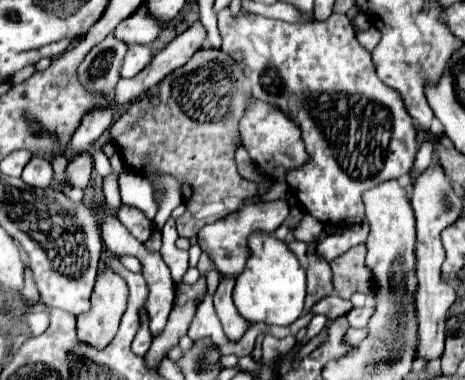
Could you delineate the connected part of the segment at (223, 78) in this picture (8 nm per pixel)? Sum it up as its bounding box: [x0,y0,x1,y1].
[108,47,258,235]

